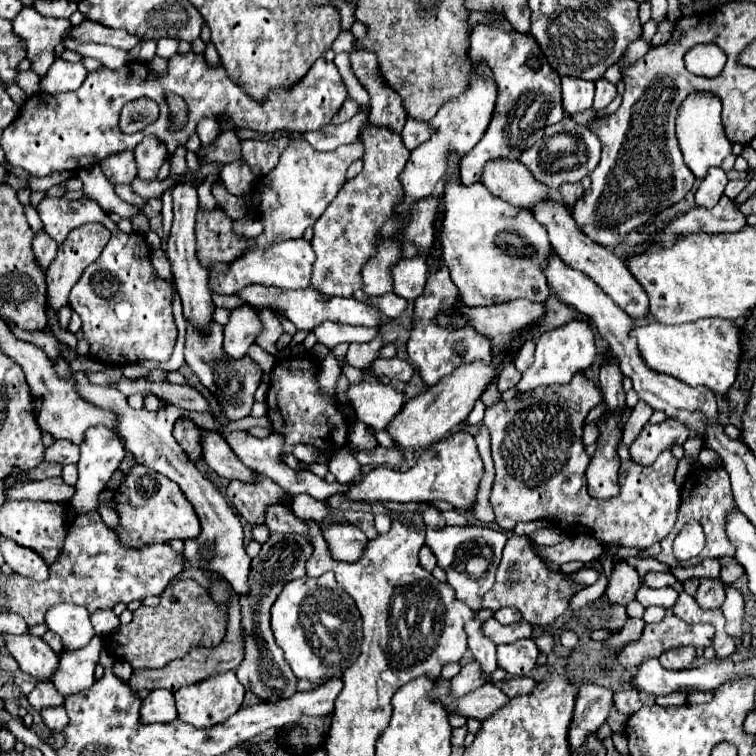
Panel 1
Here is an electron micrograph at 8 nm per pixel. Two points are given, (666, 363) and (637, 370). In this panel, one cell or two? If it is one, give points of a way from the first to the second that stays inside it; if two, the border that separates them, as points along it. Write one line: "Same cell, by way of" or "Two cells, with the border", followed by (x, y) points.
Two cells, with the border (633, 327), (631, 335), (637, 340), (644, 362), (652, 370), (662, 374), (669, 374), (685, 382), (688, 386), (705, 386), (713, 392)

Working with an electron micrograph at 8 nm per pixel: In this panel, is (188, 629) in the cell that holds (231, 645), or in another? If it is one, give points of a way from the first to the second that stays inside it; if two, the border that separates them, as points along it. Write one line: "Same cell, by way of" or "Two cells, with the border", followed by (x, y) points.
Two cells, with the border (134, 671), (163, 668), (168, 662), (183, 658), (188, 652), (200, 646), (220, 645), (225, 638), (227, 627), (229, 627), (227, 613)

